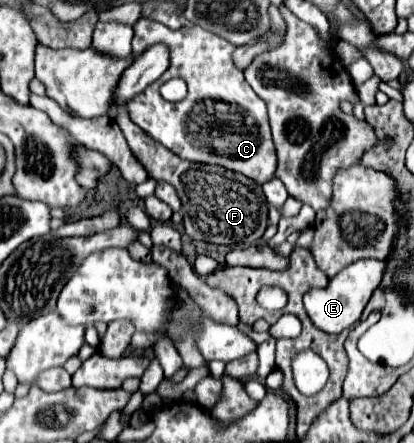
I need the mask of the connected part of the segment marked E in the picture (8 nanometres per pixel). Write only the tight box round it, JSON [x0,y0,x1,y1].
[305,259,385,335]

